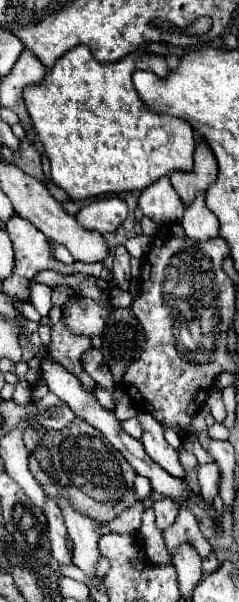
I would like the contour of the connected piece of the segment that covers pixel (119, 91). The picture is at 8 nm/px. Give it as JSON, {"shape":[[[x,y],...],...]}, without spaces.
{"shape":[[[79,44],[71,52],[63,54],[39,84],[27,86],[23,90],[31,124],[37,130],[37,138],[41,140],[51,160],[51,178],[61,190],[65,190],[71,196],[71,200],[143,190],[165,174],[193,168],[193,128],[181,118],[171,118],[167,114],[153,112],[145,106],[131,78],[137,68],[153,72],[159,78],[165,78],[169,74],[163,56],[151,52],[133,52],[117,62],[101,64],[91,56],[91,50],[85,44]]]}

